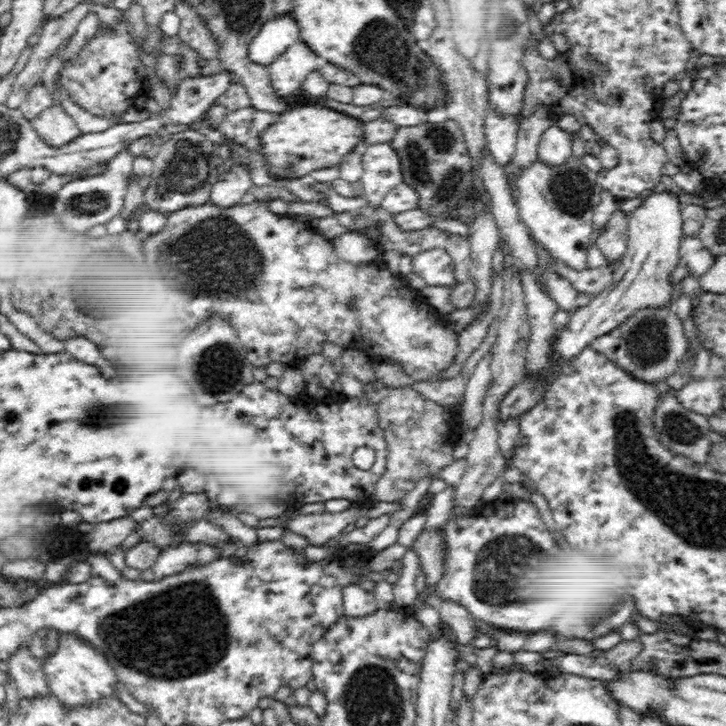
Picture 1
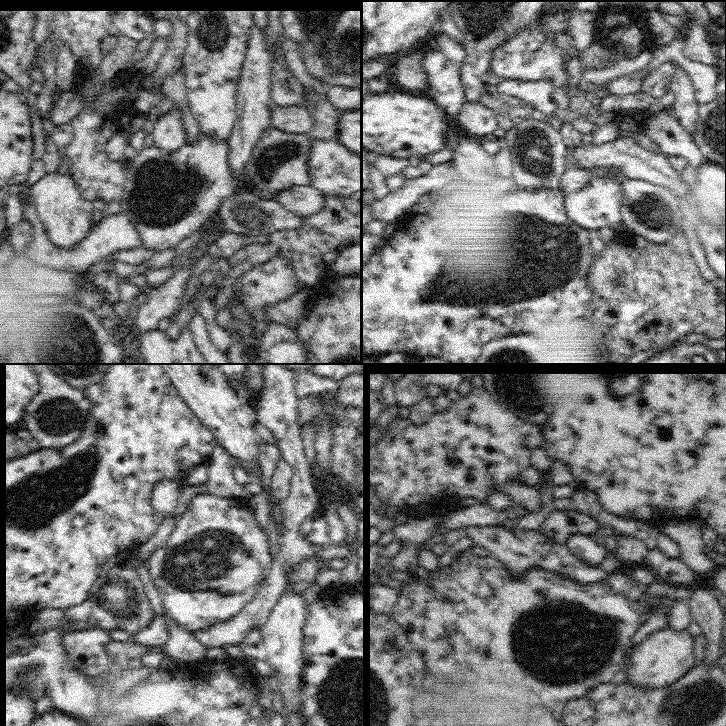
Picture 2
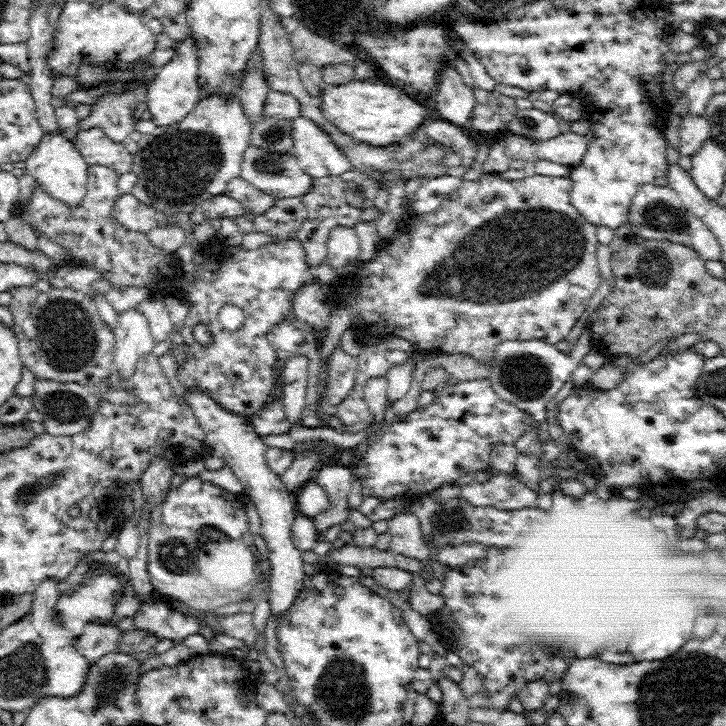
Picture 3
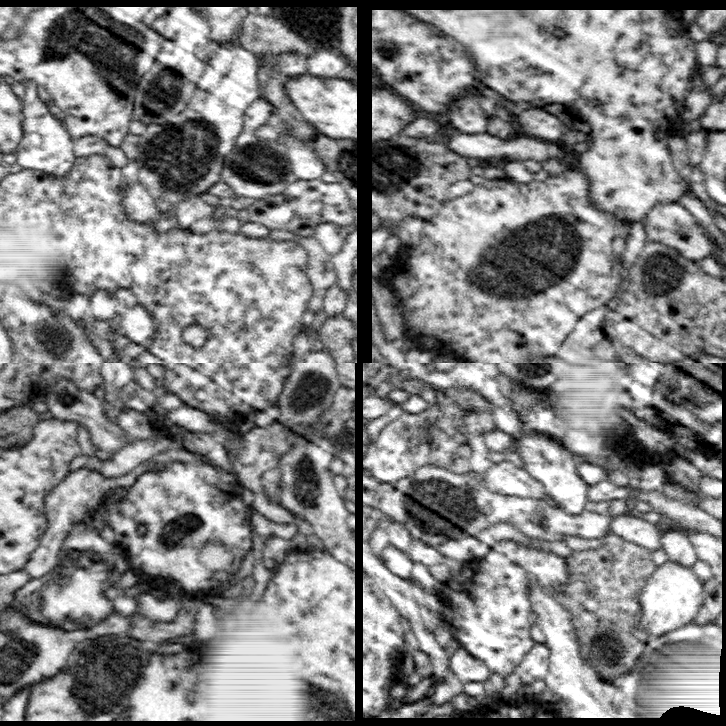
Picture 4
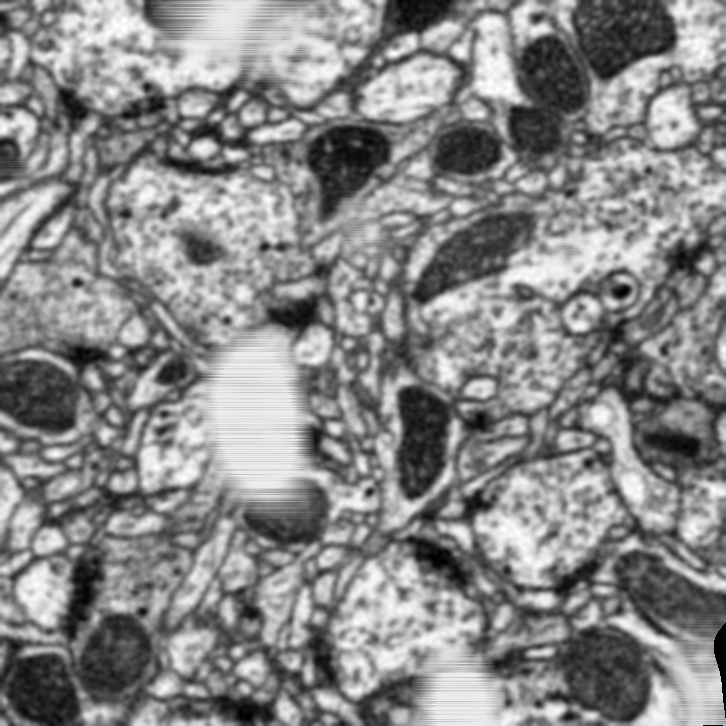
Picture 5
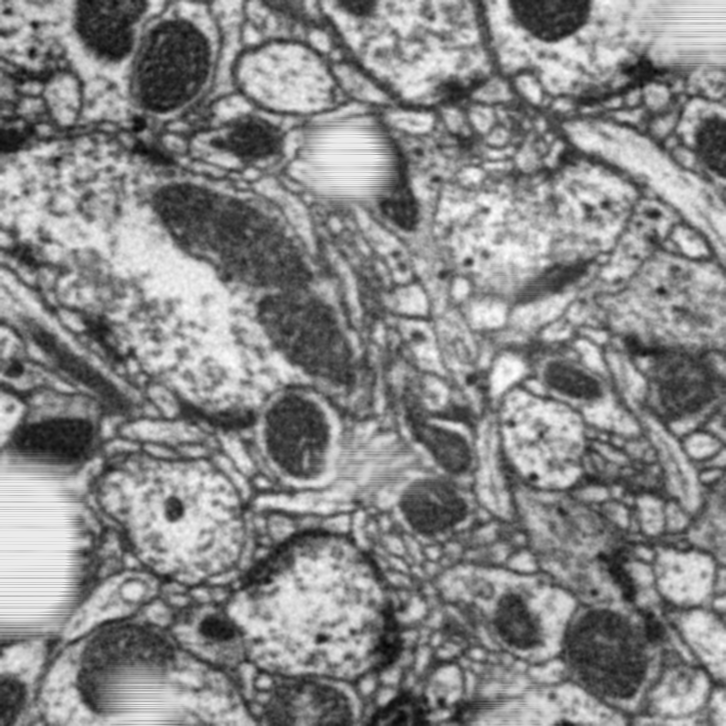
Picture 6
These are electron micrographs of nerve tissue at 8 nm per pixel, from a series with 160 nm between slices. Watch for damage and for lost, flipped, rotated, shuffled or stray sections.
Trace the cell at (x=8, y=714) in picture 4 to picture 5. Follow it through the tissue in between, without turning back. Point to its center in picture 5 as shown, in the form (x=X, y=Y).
(x=671, y=655)

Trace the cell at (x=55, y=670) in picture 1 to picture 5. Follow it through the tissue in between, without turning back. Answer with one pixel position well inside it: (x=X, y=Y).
(x=46, y=591)

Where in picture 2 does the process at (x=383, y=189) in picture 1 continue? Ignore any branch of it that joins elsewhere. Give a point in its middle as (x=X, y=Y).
(x=332, y=169)

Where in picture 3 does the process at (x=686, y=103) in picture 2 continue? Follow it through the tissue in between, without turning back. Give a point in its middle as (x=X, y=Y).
(x=695, y=130)

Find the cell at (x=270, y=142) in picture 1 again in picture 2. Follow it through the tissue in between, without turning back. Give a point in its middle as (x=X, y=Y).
(x=404, y=126)

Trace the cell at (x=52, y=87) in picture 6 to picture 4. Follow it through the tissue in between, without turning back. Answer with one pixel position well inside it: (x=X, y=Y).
(x=48, y=146)

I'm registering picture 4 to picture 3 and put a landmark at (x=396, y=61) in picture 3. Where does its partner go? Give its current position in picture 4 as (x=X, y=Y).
(x=405, y=70)

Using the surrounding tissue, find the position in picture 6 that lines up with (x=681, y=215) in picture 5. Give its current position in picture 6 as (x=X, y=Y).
(x=44, y=215)

